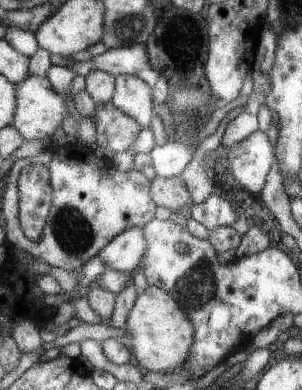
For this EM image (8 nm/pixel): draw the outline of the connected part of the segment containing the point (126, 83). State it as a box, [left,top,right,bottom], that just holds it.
[112,74,152,129]

